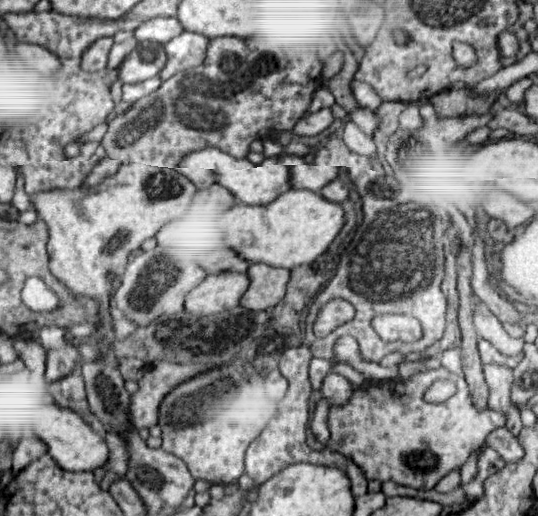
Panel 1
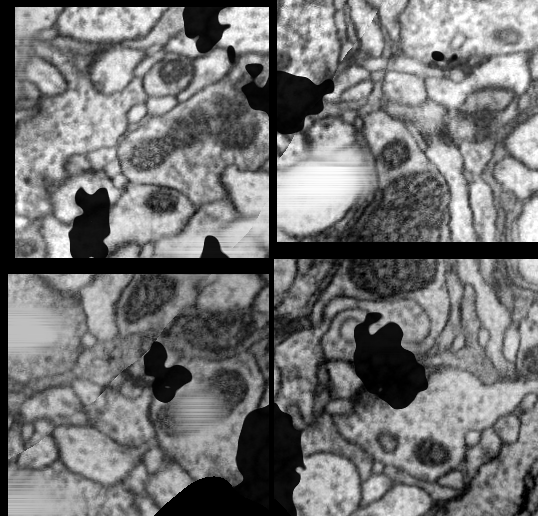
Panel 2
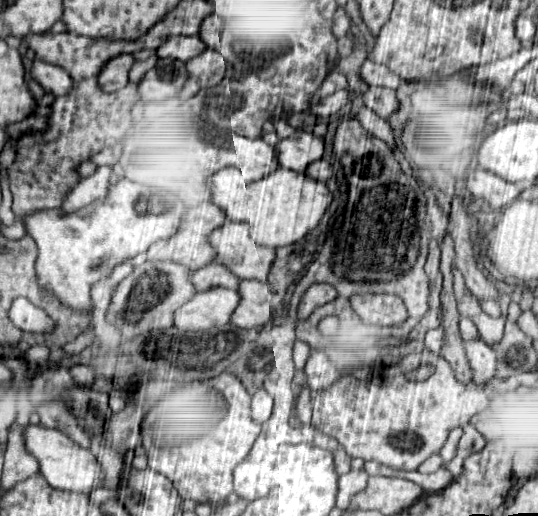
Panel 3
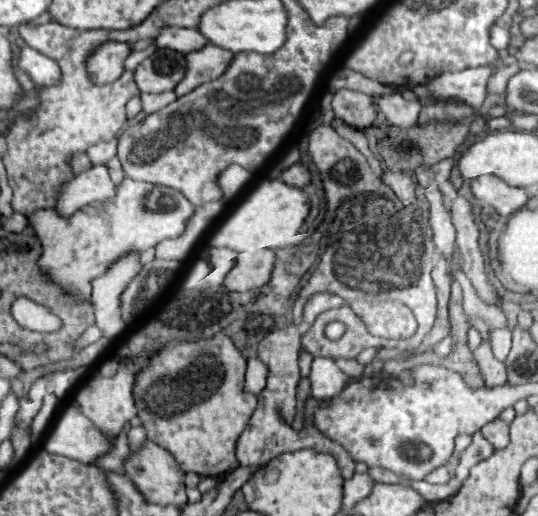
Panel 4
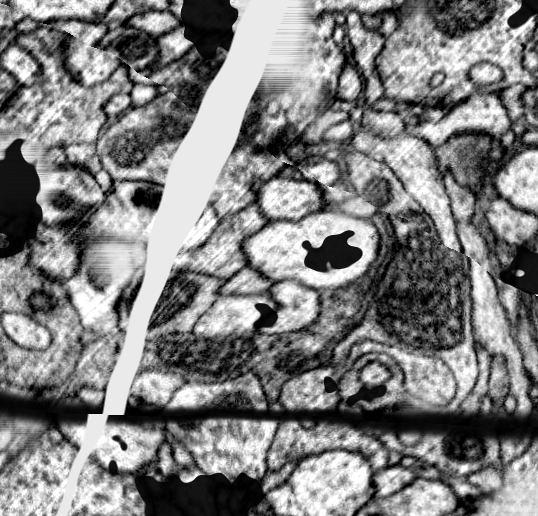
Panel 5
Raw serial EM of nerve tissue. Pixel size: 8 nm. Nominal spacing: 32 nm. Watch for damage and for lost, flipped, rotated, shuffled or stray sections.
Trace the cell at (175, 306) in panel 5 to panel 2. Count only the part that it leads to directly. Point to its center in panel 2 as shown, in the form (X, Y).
(155, 299)

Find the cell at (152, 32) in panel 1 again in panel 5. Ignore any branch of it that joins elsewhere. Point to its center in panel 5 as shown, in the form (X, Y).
(156, 23)

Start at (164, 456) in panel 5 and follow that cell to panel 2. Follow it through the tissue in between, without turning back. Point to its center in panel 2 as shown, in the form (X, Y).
(153, 459)

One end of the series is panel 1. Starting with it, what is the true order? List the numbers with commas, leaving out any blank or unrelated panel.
1, 3, 4, 2, 5

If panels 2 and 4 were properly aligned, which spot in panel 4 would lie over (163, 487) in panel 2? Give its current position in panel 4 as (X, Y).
(148, 472)

